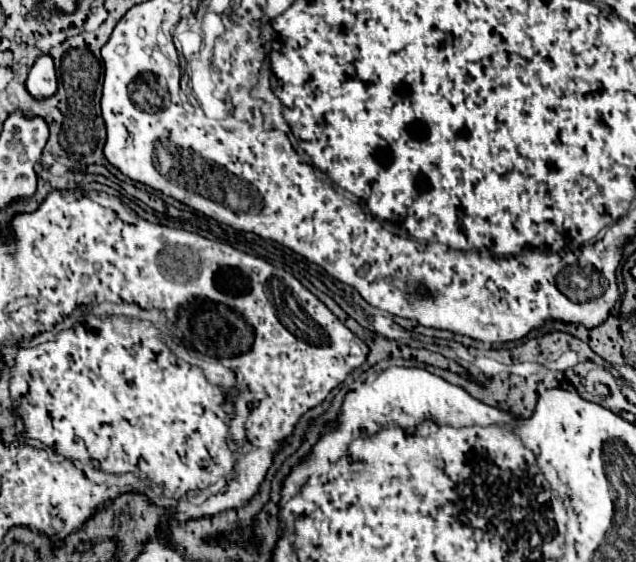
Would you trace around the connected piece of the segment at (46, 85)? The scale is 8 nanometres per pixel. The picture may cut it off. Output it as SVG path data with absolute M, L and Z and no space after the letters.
M40 55L28 73L26 89L30 91L32 97L44 99L44 97L52 97L56 93L56 85L58 85L58 81L56 81L54 59L50 55Z

